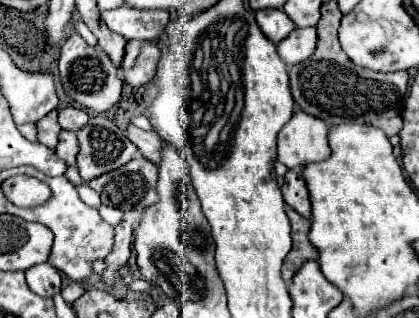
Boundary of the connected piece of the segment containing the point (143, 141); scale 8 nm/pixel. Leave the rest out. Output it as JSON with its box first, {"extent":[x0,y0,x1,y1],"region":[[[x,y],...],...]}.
{"extent":[126,125,162,165],"region":[[[128,125],[126,135],[140,149],[140,153],[146,159],[150,159],[152,163],[158,165],[160,151],[162,151],[162,141],[160,141],[160,135],[156,131],[144,131],[144,129],[138,129],[134,125]]]}

